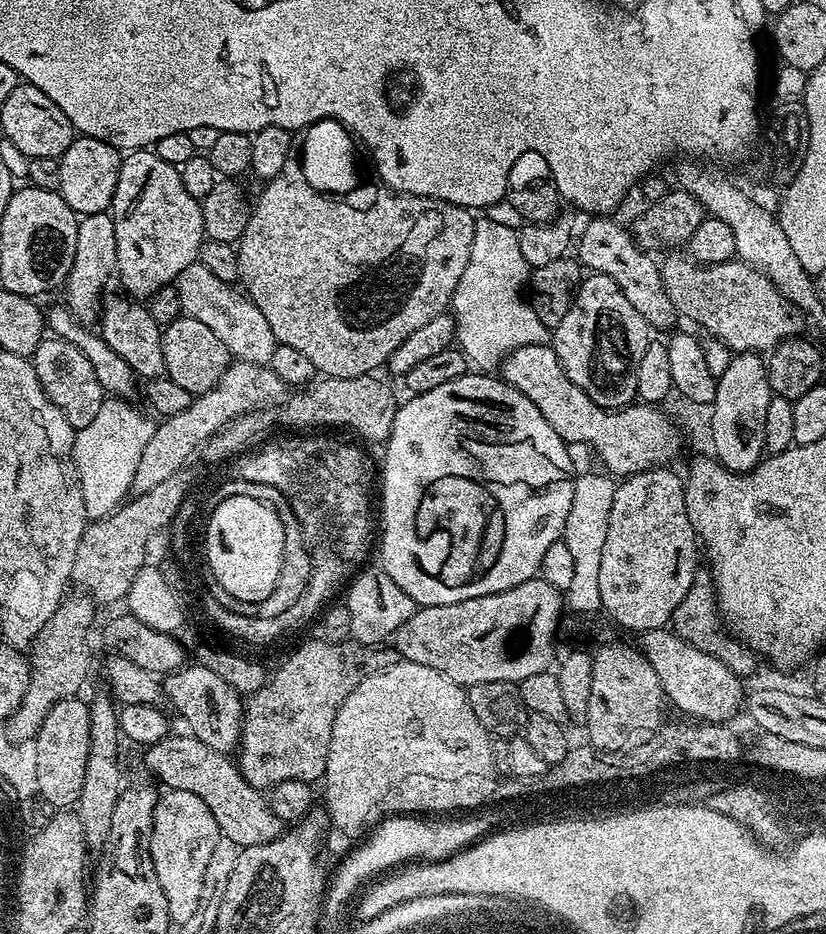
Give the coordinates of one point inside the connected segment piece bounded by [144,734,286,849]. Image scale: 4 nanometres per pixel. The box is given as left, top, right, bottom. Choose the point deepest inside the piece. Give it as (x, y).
(184, 762)

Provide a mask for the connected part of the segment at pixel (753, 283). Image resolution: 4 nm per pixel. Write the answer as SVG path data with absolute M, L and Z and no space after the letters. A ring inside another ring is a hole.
M668 254L660 264L660 273L666 286L666 294L674 302L677 313L688 320L693 320L700 328L708 331L707 335L714 340L720 340L734 354L741 352L767 353L776 347L781 340L791 340L799 337L806 325L804 313L799 312L790 301L774 286L770 278L766 278L756 268L733 258L724 264L698 264L687 255Z

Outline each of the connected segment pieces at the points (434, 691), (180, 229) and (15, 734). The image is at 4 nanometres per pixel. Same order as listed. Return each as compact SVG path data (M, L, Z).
M397 659L378 674L358 682L342 702L338 718L334 718L330 754L322 777L331 827L356 842L368 836L381 820L397 814L456 814L459 808L476 810L487 805L498 779L492 741L482 722L474 718L468 693L461 685L430 666Z
M133 149L122 159L118 186L115 187L110 215L114 222L114 242L116 243L116 271L120 284L132 298L151 298L163 287L173 283L186 266L197 263L200 245L206 237L203 228L201 203L188 193L182 183L177 165L165 162L154 150Z
M65 595L58 610L50 614L46 626L38 630L32 642L30 686L26 690L26 698L22 698L22 706L18 706L16 713L6 721L7 732L16 742L35 741L46 714L50 714L50 710L58 702L73 699L79 693L76 691L88 680L88 671L92 668L92 648L88 645L88 635L92 632L92 623L96 620L98 608L91 596L72 595Z

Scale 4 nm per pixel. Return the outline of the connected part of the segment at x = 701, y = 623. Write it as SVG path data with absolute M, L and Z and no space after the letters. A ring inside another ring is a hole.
M698 570L694 574L690 590L686 590L686 598L682 598L682 602L678 602L678 610L674 610L670 627L683 640L698 646L698 650L706 650L706 654L714 654L714 658L726 662L726 666L730 666L730 670L734 670L734 674L742 678L748 678L748 675L756 668L757 653L737 640L724 627L724 621L720 618L720 606L716 599L716 586L712 583L711 571Z

